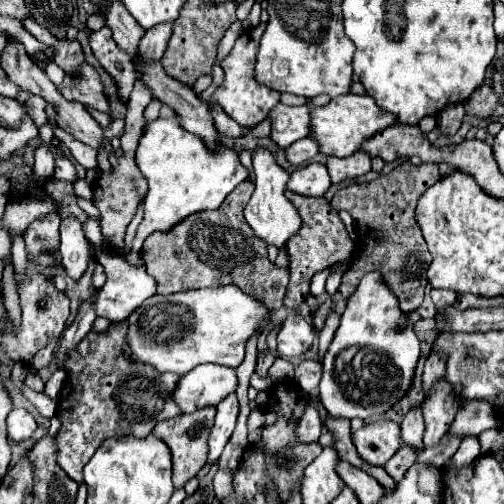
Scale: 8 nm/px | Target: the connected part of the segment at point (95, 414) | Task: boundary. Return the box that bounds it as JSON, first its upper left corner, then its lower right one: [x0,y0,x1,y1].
[55,320,183,484]

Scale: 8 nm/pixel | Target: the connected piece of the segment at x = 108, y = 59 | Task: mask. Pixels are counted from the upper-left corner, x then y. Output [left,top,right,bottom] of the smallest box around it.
[89,28,137,102]

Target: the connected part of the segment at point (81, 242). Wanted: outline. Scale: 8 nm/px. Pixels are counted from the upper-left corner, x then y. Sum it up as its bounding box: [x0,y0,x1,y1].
[59,216,93,282]

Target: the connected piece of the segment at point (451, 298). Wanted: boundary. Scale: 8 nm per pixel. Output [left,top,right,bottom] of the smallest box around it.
[430,288,457,308]

